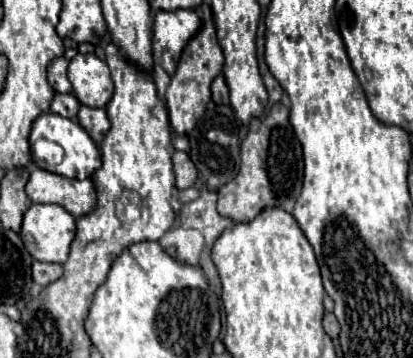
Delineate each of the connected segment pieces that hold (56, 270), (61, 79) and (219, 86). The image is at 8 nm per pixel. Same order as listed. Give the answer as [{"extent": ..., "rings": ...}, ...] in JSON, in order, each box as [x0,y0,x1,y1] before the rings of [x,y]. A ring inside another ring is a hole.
[{"extent":[33,261,63,287],"rings":[[[35,261],[33,263],[33,281],[41,287],[57,281],[59,277],[63,275],[63,265],[57,265],[57,263],[41,263],[41,261]]]},{"extent":[47,57,73,93],"rings":[[[59,57],[49,65],[49,75],[47,77],[49,77],[51,87],[57,93],[73,93],[73,87],[71,87],[69,77],[67,77],[67,65],[69,65],[69,61],[65,57]]]},{"extent":[211,75,229,105],"rings":[[[217,75],[215,81],[211,83],[211,93],[213,93],[213,101],[219,105],[219,103],[227,103],[229,101],[229,89],[225,85],[225,77],[223,75]]]}]

